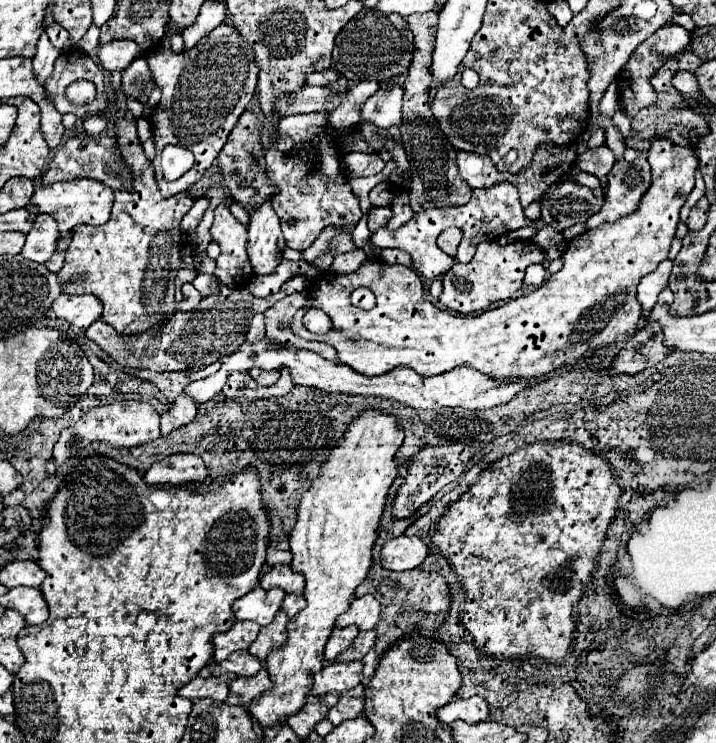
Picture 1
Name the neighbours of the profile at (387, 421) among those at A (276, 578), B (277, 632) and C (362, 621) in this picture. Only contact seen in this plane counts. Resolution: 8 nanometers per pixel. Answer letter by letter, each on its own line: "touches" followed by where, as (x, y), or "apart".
A: touches (301, 574)
B: touches (281, 645)
C: touches (342, 612)

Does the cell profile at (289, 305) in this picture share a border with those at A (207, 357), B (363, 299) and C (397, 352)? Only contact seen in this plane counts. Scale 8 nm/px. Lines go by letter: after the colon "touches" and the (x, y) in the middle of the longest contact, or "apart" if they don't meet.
A: touches (271, 305)
B: apart
C: touches (303, 307)

